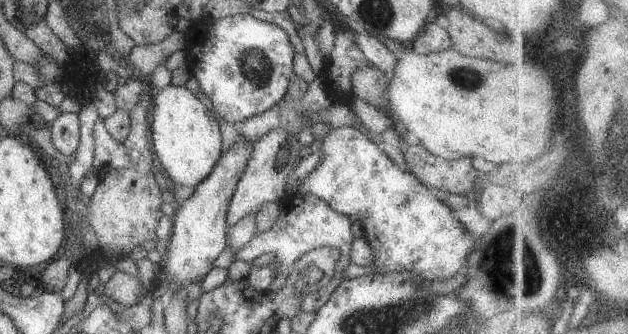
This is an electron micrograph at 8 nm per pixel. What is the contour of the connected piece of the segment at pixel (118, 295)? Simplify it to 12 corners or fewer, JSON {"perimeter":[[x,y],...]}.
{"perimeter":[[119,270],[104,285],[106,296],[127,308],[148,293],[139,279]]}

